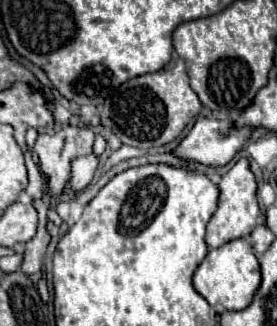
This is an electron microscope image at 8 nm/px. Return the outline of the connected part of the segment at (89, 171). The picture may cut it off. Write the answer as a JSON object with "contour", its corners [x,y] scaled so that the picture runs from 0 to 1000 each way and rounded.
{"contour":[[[321,472],[321,479],[292,479],[292,485],[271,485],[264,491],[264,521],[256,521],[256,577],[271,589],[300,583],[329,552],[336,552],[336,534],[350,521],[350,479],[343,472]]]}

